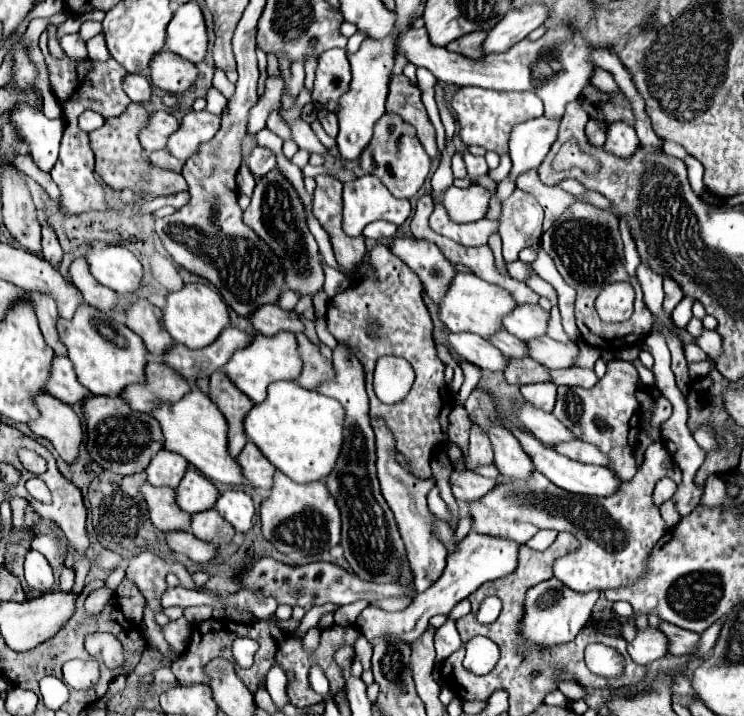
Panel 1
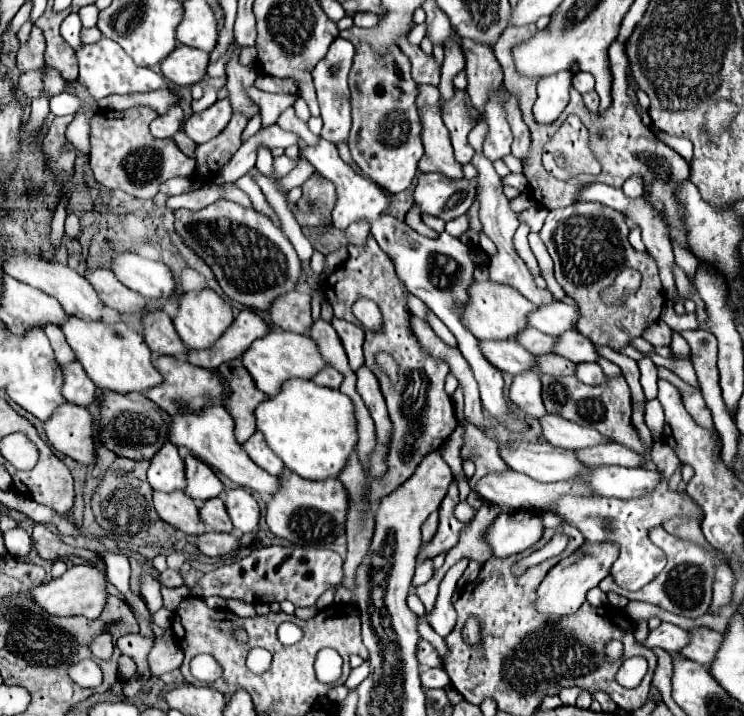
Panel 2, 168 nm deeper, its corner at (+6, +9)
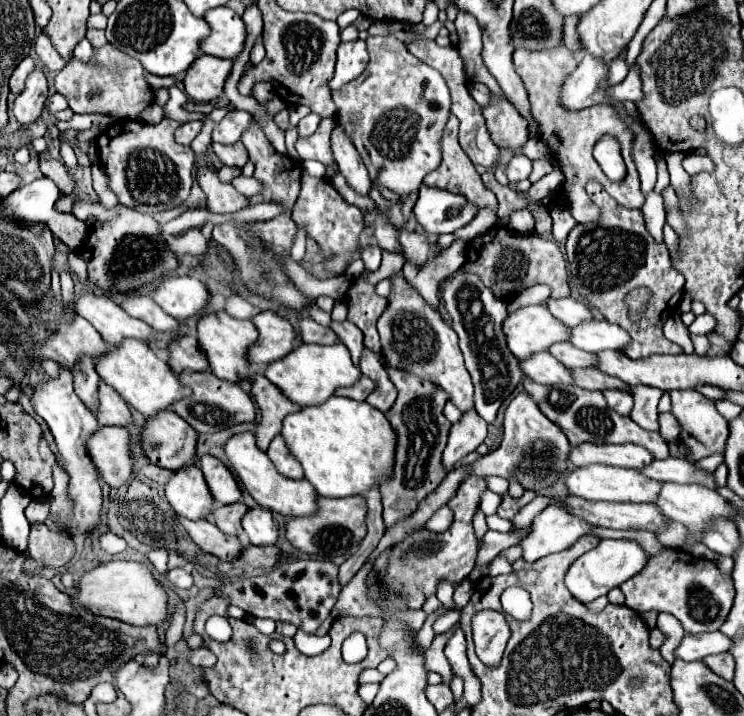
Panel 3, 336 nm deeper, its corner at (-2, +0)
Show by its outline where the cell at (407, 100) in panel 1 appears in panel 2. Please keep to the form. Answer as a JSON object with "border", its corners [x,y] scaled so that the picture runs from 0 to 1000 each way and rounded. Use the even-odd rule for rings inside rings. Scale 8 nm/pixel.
{"border":[[[563,119],[560,133],[560,155],[569,175],[569,205],[571,216],[563,225],[563,236],[569,242],[595,242],[606,250],[622,250],[620,230],[609,219],[609,205],[603,197],[603,183],[587,152],[590,127],[582,119]]]}

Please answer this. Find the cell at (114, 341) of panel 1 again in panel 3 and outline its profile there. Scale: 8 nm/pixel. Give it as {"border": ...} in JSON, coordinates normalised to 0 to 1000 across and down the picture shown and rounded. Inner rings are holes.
{"border":[[[171,472],[160,486],[152,486],[141,497],[133,497],[128,503],[128,514],[138,534],[152,539],[176,570],[187,573],[198,584],[211,581],[211,575],[230,570],[233,561],[246,559],[257,550],[257,542],[243,539],[241,528],[227,514],[227,508],[214,503],[208,492],[190,475]]]}

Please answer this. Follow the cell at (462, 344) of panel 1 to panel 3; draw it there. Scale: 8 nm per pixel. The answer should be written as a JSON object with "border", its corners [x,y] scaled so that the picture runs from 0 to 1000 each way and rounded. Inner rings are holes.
{"border":[[[724,492],[711,503],[703,503],[700,517],[706,525],[724,536],[770,536],[767,517],[746,503],[746,497],[738,492]]]}

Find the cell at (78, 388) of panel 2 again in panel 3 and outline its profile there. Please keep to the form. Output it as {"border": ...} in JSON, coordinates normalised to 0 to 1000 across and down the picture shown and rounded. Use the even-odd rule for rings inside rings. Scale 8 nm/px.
{"border":[[[133,536],[133,578],[130,587],[136,595],[176,595],[179,581],[168,559],[147,536]]]}

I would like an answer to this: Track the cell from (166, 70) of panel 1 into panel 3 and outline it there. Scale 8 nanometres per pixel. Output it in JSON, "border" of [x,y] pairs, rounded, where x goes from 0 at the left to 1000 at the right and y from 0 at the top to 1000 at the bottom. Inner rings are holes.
{"border":[[[270,75],[249,101],[249,128],[262,142],[292,140],[300,131],[300,120],[310,103],[310,95],[313,84]]]}

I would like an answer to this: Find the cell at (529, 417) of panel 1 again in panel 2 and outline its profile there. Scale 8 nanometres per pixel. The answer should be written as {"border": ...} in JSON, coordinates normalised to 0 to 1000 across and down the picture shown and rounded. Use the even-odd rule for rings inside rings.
{"border":[[[735,577],[735,580],[730,580],[730,585],[724,585],[724,594],[730,599],[730,610],[741,622],[754,624],[754,627],[765,627],[765,630],[805,622],[805,619],[816,616],[800,599],[789,599],[776,591],[767,591],[762,585],[757,585],[754,580]]]}

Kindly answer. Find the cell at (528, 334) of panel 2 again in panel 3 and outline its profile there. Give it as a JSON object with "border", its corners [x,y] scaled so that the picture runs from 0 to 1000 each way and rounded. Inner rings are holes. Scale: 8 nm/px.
{"border":[[[751,478],[743,480],[738,486],[738,492],[754,503],[757,508],[762,508],[762,514],[800,514],[802,511],[802,494],[794,492],[784,492],[778,486],[773,486],[767,478]]]}

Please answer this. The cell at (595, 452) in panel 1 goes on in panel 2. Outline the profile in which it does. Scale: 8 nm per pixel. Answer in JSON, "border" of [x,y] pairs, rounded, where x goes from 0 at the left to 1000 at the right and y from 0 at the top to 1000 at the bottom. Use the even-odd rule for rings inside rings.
{"border":[[[810,619],[805,624],[786,624],[778,630],[770,630],[784,641],[784,647],[800,647],[800,649],[835,649],[835,652],[859,652],[862,635],[832,622],[832,619]]]}

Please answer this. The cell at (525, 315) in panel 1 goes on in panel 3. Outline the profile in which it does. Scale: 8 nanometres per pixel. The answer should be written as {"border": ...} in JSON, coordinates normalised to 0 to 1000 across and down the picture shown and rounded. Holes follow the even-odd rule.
{"border":[[[797,447],[770,458],[767,478],[789,492],[810,489],[840,489],[848,480],[848,469],[816,447]]]}

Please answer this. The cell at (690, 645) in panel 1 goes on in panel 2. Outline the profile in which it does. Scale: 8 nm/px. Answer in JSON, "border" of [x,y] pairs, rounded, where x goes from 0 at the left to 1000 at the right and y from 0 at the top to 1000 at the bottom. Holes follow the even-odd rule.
{"border":[[[953,876],[926,878],[926,887],[929,887],[929,898],[923,898],[923,904],[918,904],[918,909],[913,909],[913,912],[918,918],[950,932],[961,920],[961,912],[969,901],[972,887],[964,881],[956,881]]]}

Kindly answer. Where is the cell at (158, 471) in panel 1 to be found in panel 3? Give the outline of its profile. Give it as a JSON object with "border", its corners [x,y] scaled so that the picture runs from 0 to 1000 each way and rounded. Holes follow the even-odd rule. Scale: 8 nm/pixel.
{"border":[[[267,651],[238,656],[235,665],[224,673],[222,690],[233,712],[246,723],[270,726],[286,718],[289,696],[284,693]]]}

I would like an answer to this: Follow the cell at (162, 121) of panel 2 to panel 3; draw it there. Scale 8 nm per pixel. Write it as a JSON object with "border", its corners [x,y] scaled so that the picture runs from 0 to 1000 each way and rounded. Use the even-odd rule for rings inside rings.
{"border":[[[249,170],[246,176],[238,179],[238,184],[235,184],[235,198],[254,204],[254,201],[259,198],[259,193],[270,184],[270,176],[273,176],[270,170]]]}

